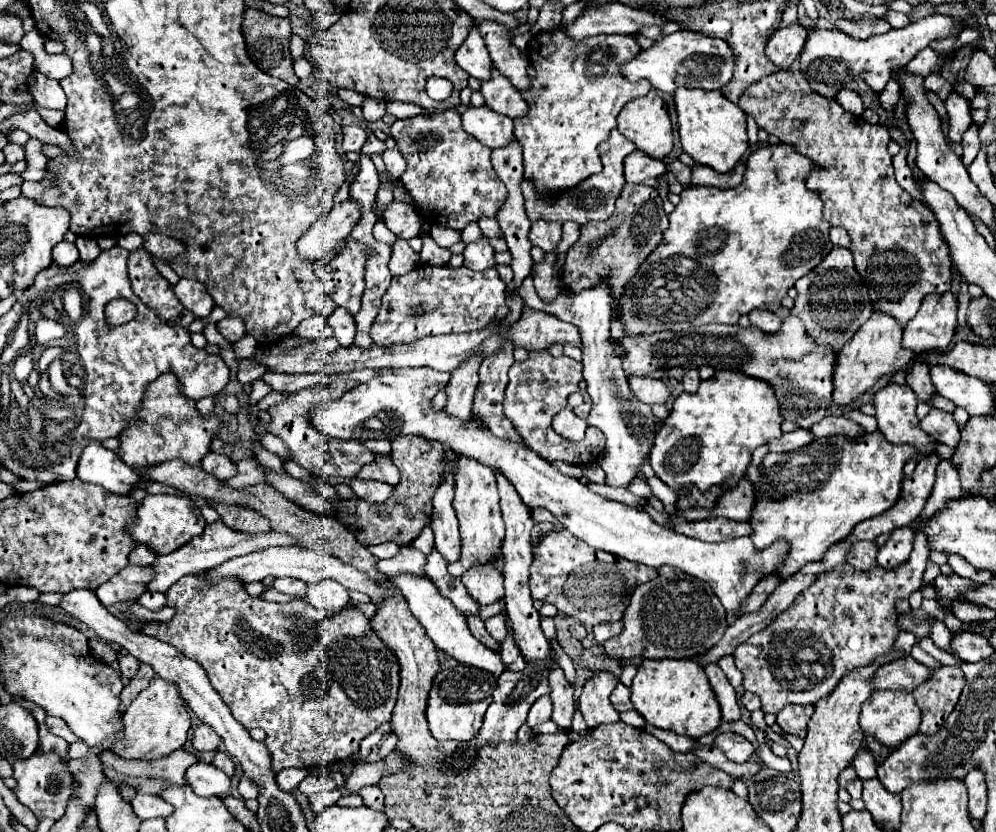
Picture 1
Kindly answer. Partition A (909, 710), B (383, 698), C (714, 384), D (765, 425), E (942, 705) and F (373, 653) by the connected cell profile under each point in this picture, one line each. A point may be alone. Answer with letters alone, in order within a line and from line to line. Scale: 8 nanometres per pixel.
A
B F
C D
E

